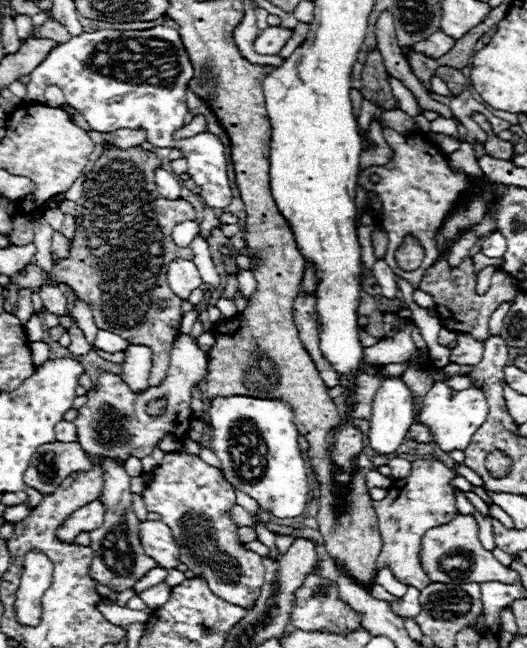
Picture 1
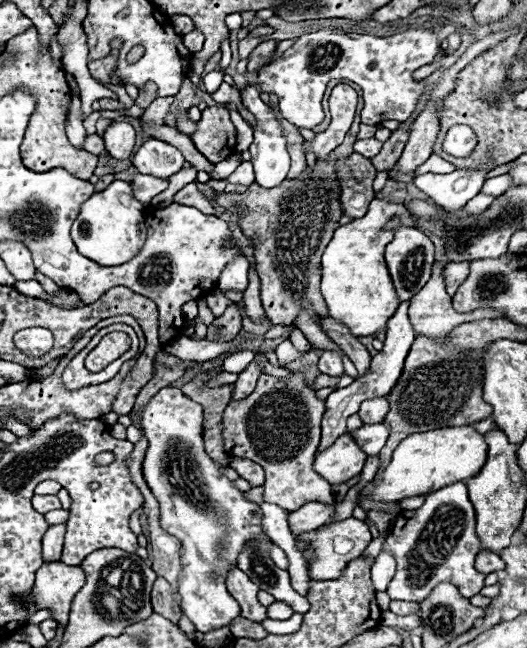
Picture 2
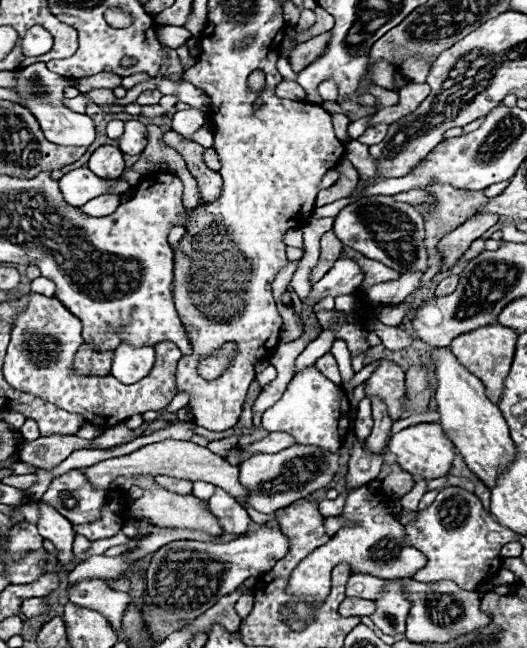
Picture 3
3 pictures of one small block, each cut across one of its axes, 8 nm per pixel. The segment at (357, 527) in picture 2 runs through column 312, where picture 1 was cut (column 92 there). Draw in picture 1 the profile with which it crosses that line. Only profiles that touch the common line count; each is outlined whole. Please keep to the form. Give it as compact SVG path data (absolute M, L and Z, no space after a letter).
M104 458L104 490L100 500L106 506L104 522L98 530L90 532L90 548L96 552L90 564L90 578L108 586L114 592L122 592L132 588L148 570L156 568L156 560L144 554L144 548L138 538L138 518L132 512L132 490L130 490L130 476L122 462L114 458Z

